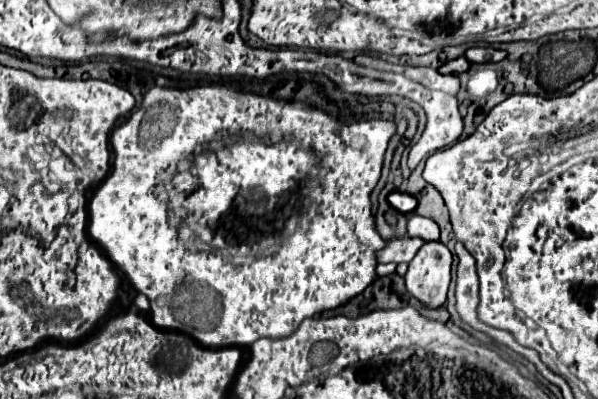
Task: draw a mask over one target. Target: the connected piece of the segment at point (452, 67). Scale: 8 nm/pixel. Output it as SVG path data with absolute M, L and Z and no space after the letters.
M458 57L458 59L454 59L454 61L448 61L448 63L440 65L438 71L440 71L440 73L452 73L452 75L456 75L456 73L468 71L468 67L470 67L470 63L468 63L464 57Z

